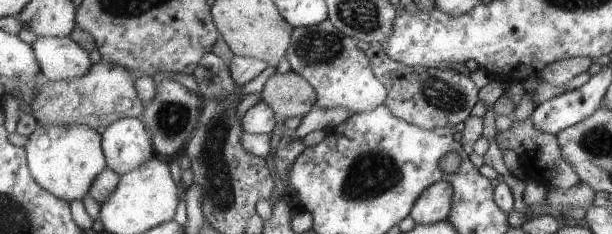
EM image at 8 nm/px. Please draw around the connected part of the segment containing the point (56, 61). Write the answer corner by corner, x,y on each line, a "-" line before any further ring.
70,36
38,37
32,45
42,68
41,74
49,81
81,78
92,69
90,52

